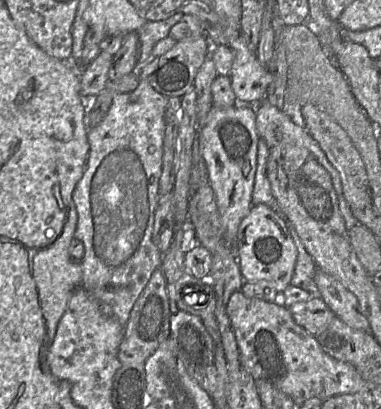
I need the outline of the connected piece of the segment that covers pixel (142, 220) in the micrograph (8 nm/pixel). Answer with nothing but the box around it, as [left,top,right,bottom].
[72,80,168,327]

